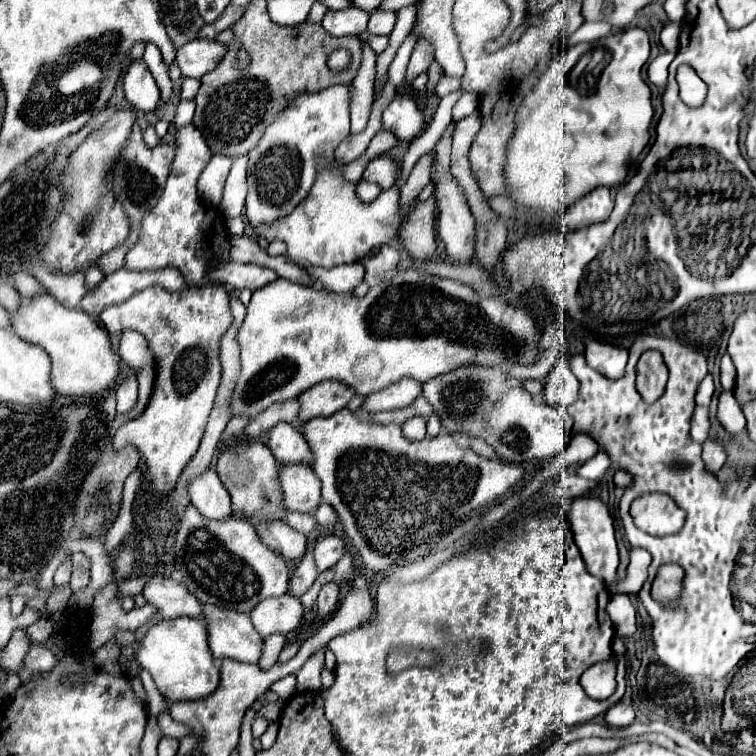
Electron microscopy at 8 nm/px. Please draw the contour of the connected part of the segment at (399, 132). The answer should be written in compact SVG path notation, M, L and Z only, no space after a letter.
M397 95L383 111L383 125L401 141L413 141L425 127L421 107L407 95Z

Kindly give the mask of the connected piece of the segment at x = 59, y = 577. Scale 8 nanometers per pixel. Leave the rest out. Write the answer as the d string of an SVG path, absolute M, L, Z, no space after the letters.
M67 559L57 571L55 571L55 585L69 585L71 577L71 561Z

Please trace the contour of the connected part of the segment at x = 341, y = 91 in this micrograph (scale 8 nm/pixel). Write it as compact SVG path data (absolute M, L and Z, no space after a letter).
M333 85L325 91L311 93L311 95L301 95L289 105L273 125L267 127L265 135L261 137L261 143L249 153L249 173L247 173L247 203L245 203L245 213L251 223L251 227L263 225L263 223L273 223L275 219L281 219L289 215L309 193L311 185L315 183L319 163L323 159L333 161L335 159L335 149L337 145L349 135L349 93L351 85Z

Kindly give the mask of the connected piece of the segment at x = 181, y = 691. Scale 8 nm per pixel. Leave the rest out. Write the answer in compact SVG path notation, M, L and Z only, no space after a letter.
M177 617L177 619L163 619L155 627L151 627L135 653L135 659L141 667L145 667L159 689L159 693L173 701L195 701L209 697L213 689L219 687L219 663L211 655L207 643L207 625L197 619Z

